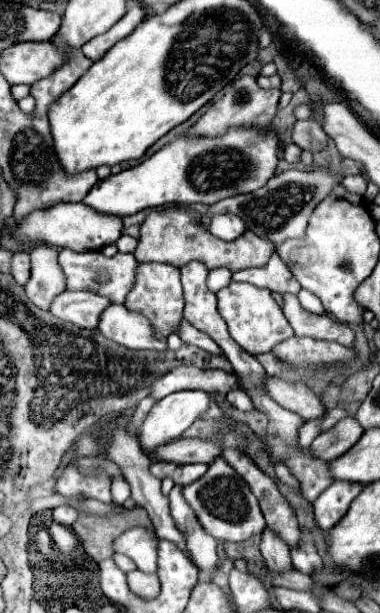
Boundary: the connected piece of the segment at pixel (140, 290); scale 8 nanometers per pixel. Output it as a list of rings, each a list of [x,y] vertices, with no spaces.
[[[140,263],[136,271],[136,283],[128,293],[124,305],[131,311],[140,311],[156,327],[156,337],[168,337],[172,327],[180,323],[184,299],[180,285],[180,271],[164,263]]]

